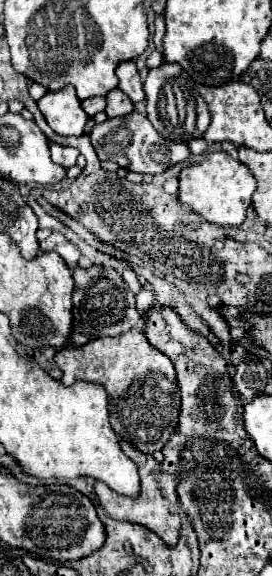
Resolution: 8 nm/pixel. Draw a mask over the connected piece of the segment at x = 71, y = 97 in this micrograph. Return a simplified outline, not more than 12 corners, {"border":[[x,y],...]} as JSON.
{"border":[[73,86],[47,92],[39,110],[61,136],[81,136],[89,120]]}

